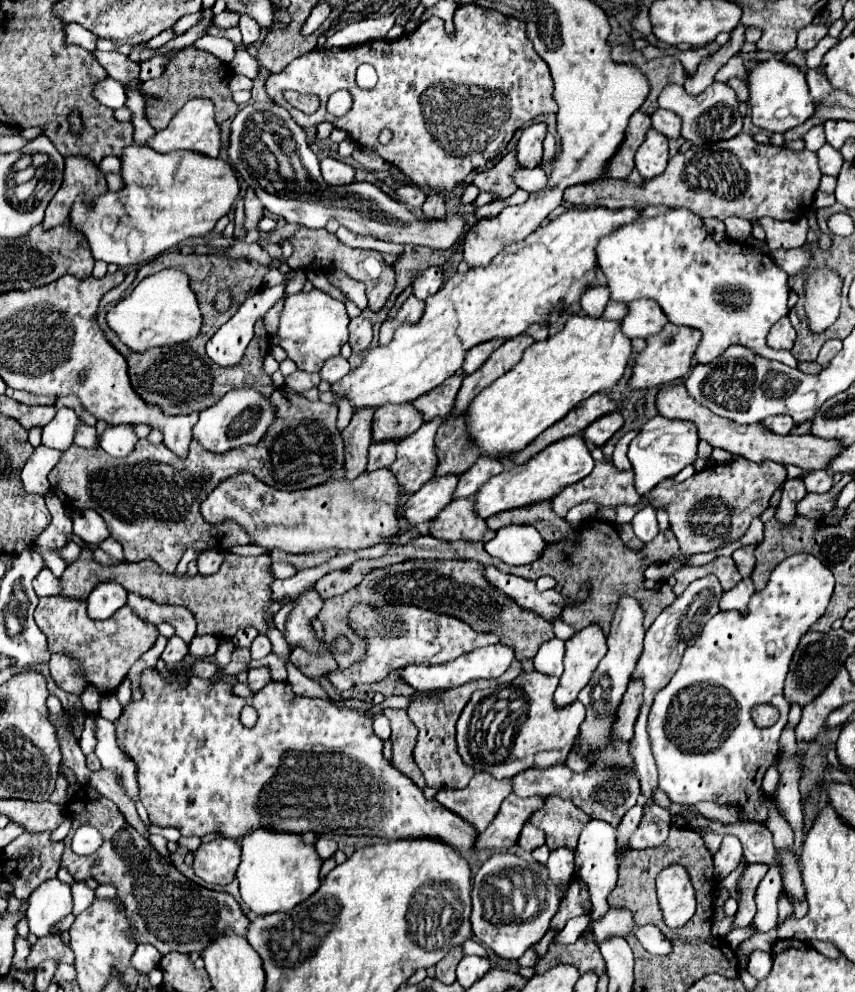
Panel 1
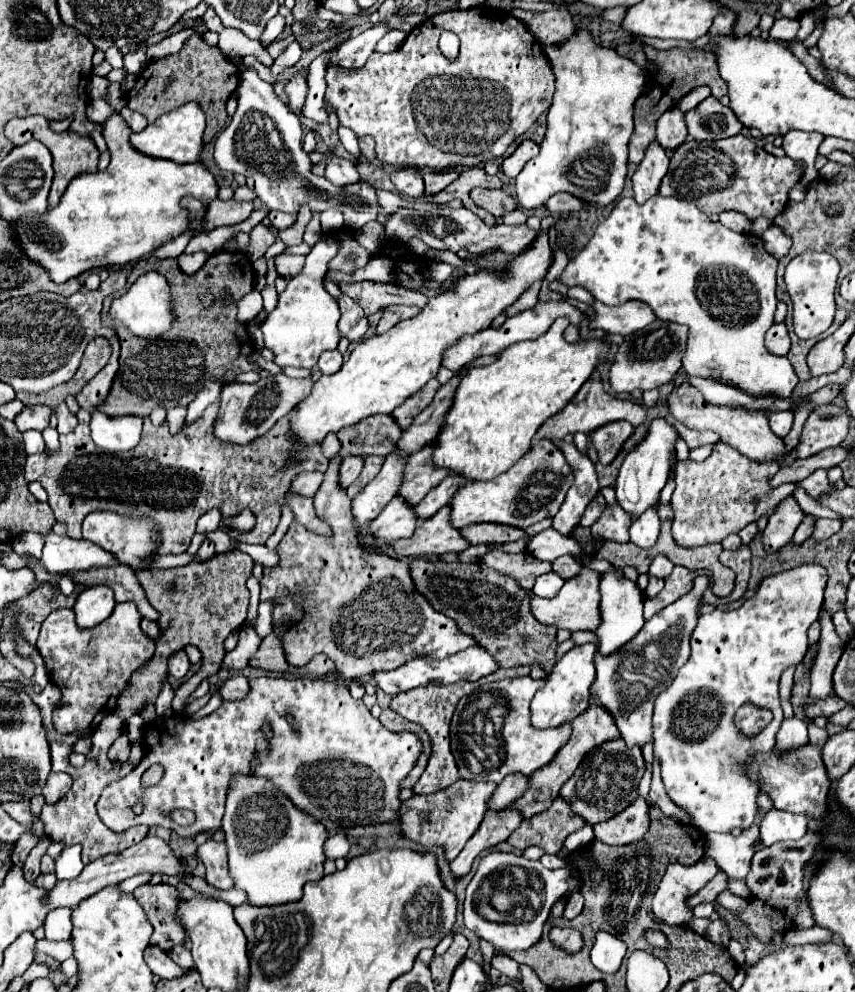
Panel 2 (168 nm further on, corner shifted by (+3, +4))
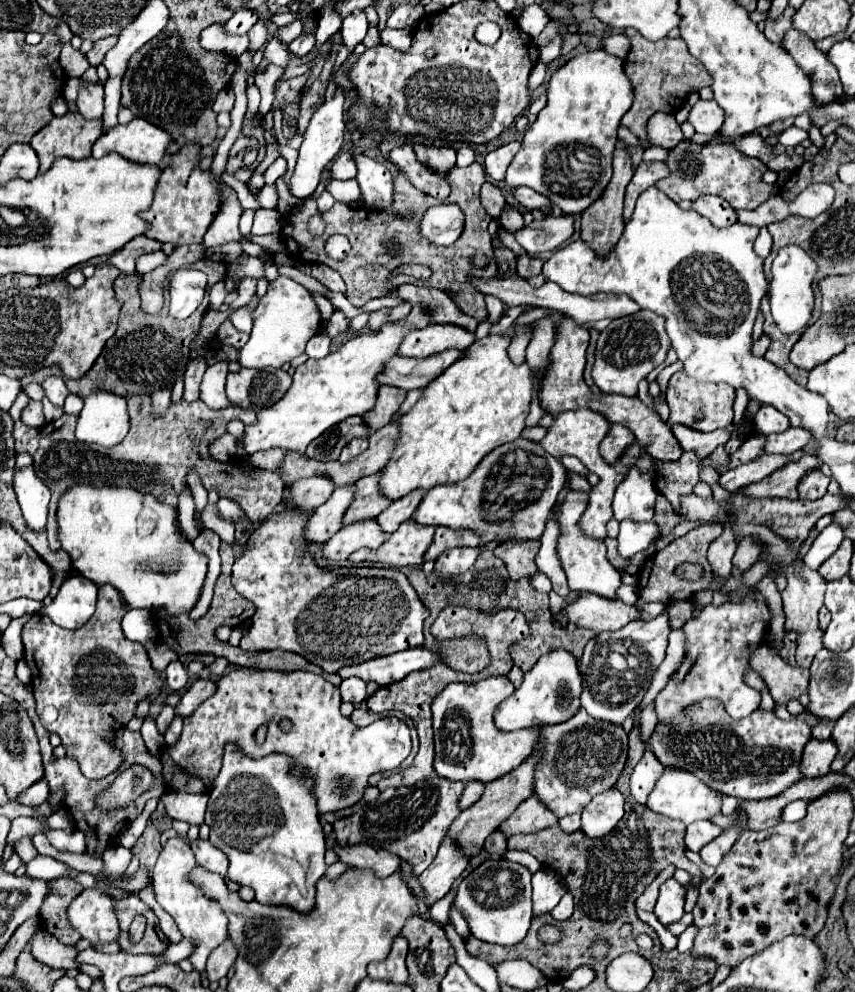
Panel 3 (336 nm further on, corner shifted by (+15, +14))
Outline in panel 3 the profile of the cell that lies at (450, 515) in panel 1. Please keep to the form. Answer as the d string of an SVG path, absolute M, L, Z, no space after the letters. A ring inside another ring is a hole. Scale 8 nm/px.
M413 520L401 524L393 534L377 550L359 550L351 554L351 564L357 566L359 562L379 562L385 568L403 570L415 568L423 564L423 554L433 540L433 526L419 526Z

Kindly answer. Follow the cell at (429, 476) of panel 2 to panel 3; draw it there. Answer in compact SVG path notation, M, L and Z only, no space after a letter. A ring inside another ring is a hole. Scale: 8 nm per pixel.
M379 474L365 476L355 482L355 496L349 504L349 512L345 512L343 526L349 526L353 522L371 520L377 514L381 514L391 504L389 498L381 496L379 492Z

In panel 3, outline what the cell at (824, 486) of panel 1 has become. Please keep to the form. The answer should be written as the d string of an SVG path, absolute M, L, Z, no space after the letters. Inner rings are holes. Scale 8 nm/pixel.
M813 470L809 474L805 474L805 478L799 484L799 498L805 500L819 500L821 496L825 496L829 486L829 478L821 472L821 470Z

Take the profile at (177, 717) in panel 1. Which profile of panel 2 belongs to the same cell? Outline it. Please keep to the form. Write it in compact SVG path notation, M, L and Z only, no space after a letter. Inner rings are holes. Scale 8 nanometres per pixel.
M251 678L251 692L243 700L229 700L223 702L221 708L211 712L205 718L193 720L185 714L173 714L163 716L151 722L149 732L143 732L145 742L145 756L139 762L135 770L131 770L123 780L111 782L99 802L97 812L99 818L115 832L123 832L131 826L143 824L143 826L161 826L173 830L177 836L197 836L201 832L217 832L221 830L221 818L225 811L227 790L231 784L231 778L235 774L251 774L249 762L257 754L261 764L257 766L257 774L261 778L267 778L275 784L277 790L281 790L289 800L301 808L303 812L309 812L317 822L321 822L327 832L333 830L345 830L351 826L369 826L369 824L383 824L399 820L399 792L401 782L411 772L419 752L421 752L421 740L411 732L389 732L383 728L383 724L371 716L371 712L365 708L363 700L355 700L349 694L347 686L337 686L333 682L323 682L323 678ZM285 712L291 712L293 724L287 722ZM269 722L273 728L273 738L265 740L261 734L261 726ZM161 764L165 768L165 774L161 782L153 788L141 790L139 780L141 774L153 766ZM141 802L143 812L133 814L131 806ZM175 808L185 808L195 812L197 820L189 828L177 826L173 820L169 820L167 812Z

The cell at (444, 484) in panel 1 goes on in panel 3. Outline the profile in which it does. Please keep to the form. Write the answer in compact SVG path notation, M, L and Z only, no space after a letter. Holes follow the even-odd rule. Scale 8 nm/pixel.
M375 520L357 522L341 528L331 540L323 546L323 558L329 560L329 566L335 566L341 560L347 560L359 548L379 548L385 542L383 534Z

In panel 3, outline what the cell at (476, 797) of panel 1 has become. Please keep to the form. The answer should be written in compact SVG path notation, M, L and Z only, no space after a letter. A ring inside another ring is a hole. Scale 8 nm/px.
M431 774L429 780L421 780L413 786L387 788L379 794L375 802L367 802L363 808L355 810L347 818L333 822L337 834L337 844L341 848L355 844L369 844L373 848L385 848L399 854L405 862L411 864L413 874L419 876L435 858L447 828L459 814L457 800L463 792L461 782L447 782L437 774Z

